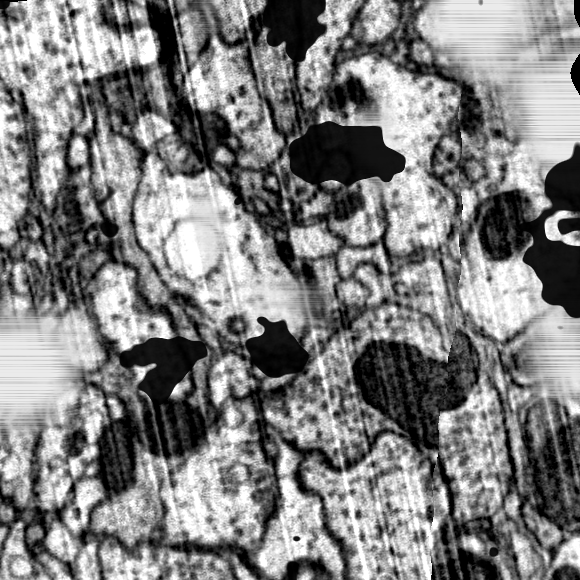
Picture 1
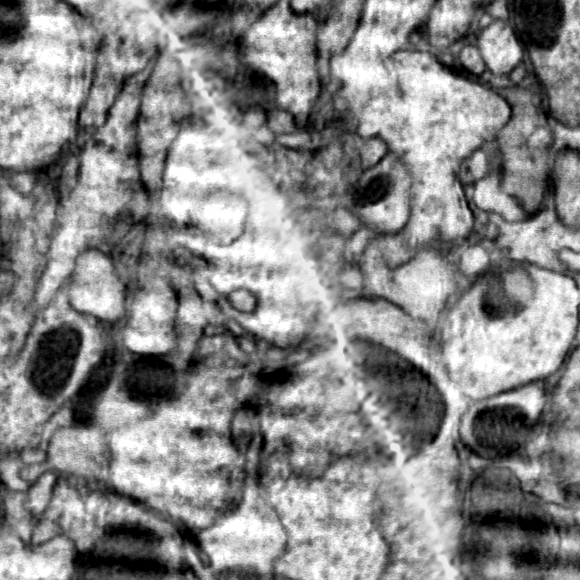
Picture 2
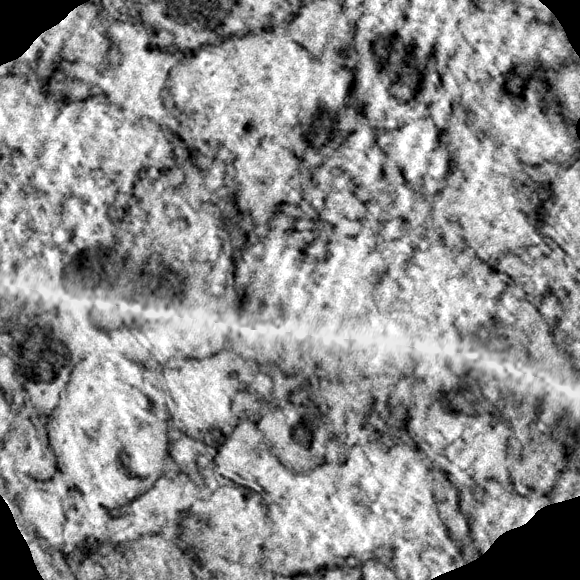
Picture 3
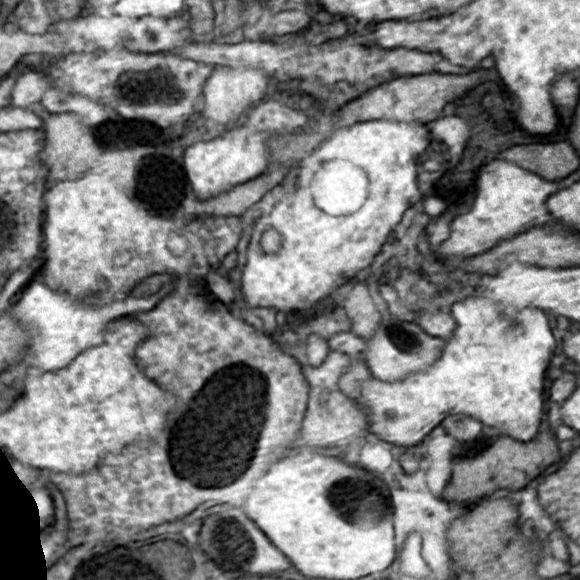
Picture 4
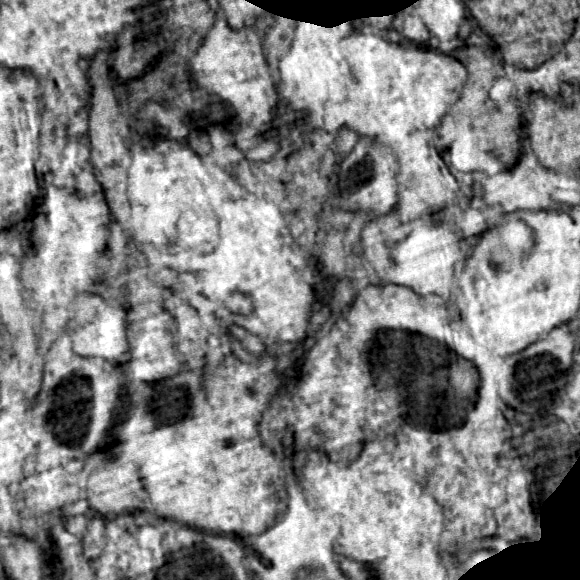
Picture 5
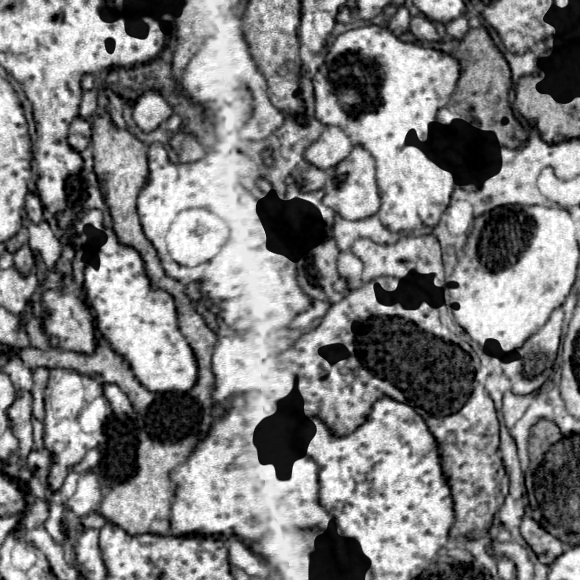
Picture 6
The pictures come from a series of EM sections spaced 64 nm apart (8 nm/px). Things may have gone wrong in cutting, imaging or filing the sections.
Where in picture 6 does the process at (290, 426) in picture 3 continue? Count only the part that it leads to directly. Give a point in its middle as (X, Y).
(352, 192)

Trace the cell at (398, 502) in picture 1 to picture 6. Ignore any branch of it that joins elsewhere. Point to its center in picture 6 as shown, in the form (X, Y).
(384, 483)

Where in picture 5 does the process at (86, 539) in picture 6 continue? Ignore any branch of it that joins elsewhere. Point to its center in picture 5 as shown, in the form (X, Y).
(94, 544)

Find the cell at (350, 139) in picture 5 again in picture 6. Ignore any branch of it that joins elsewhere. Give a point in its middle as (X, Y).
(328, 152)

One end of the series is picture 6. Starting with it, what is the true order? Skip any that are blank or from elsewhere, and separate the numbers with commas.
6, 1, 4, 2, 5, 3

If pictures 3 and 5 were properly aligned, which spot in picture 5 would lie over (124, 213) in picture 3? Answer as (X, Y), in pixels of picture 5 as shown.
(380, 439)

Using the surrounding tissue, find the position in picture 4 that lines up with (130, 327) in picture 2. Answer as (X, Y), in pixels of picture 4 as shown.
(205, 146)

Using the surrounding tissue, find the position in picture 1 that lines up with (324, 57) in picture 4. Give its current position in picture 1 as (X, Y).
(62, 250)

